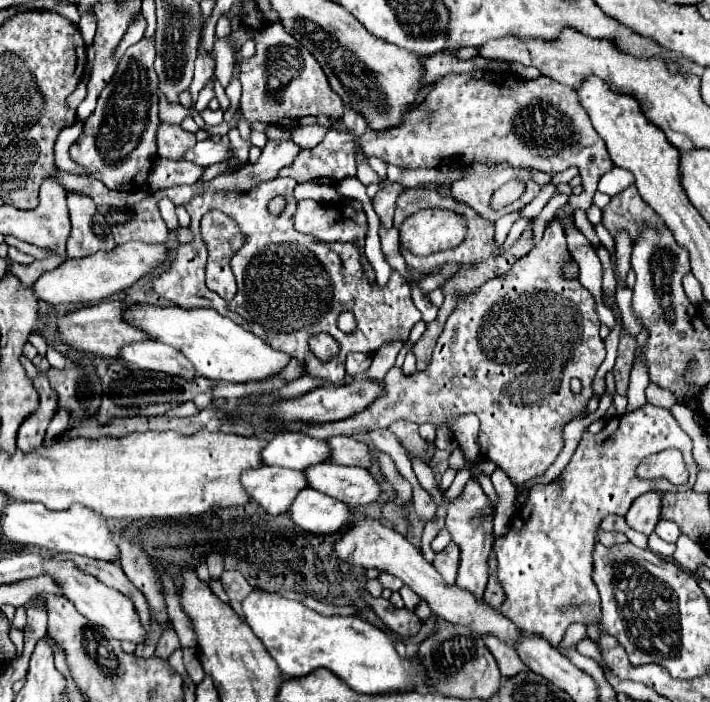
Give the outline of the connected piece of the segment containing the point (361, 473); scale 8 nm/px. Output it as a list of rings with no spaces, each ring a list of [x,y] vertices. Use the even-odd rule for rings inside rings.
[[[318,464],[306,470],[310,486],[318,492],[324,492],[348,506],[372,504],[380,498],[382,488],[378,480],[358,466],[340,466],[340,464]]]

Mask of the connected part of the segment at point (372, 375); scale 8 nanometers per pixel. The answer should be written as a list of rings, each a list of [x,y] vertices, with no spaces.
[[[392,344],[392,346],[380,348],[380,352],[374,354],[372,364],[370,364],[370,368],[366,370],[364,378],[372,380],[372,382],[382,382],[384,376],[386,376],[386,372],[394,366],[394,360],[396,360],[400,348],[402,348],[402,344]]]

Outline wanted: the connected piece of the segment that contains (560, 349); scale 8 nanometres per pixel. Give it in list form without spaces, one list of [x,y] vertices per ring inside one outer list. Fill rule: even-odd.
[[[554,222],[544,230],[542,242],[528,256],[518,260],[510,272],[486,282],[468,298],[468,306],[462,306],[462,312],[454,312],[448,318],[434,348],[432,364],[426,372],[414,374],[414,398],[376,398],[376,402],[366,406],[364,412],[358,412],[346,420],[320,426],[296,422],[290,426],[290,430],[308,432],[308,436],[328,440],[332,436],[356,436],[378,428],[388,428],[394,420],[412,420],[418,426],[432,422],[436,428],[446,426],[452,432],[452,420],[456,416],[476,414],[480,420],[480,454],[500,466],[514,486],[544,474],[564,448],[564,426],[586,412],[586,404],[592,398],[592,380],[606,358],[604,340],[598,336],[601,323],[596,314],[596,302],[578,280],[564,280],[560,276],[564,260],[564,228]],[[484,336],[488,336],[488,350],[482,342]],[[572,378],[582,382],[580,394],[570,390]]]

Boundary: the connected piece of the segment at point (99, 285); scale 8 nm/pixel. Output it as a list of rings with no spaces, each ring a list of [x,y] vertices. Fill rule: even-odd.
[[[126,242],[116,246],[110,252],[96,252],[82,260],[68,260],[58,268],[44,272],[34,282],[34,294],[50,304],[64,302],[100,302],[116,292],[132,288],[142,276],[156,270],[168,258],[168,244],[144,244],[144,242]]]

